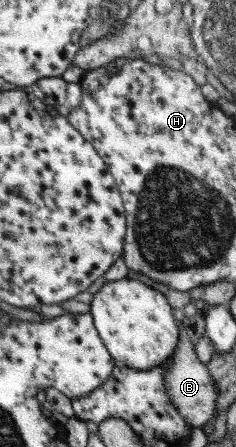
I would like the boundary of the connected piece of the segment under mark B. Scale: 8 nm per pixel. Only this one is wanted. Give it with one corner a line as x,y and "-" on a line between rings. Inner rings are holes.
181,322
177,327
177,344
174,347
171,362
168,363
168,369
164,373
164,388
167,391
168,398
172,400
172,404
176,406
176,410
180,412
180,416
192,424
192,427
201,428
207,419
215,413
214,403
217,396
216,384
210,378
206,363
199,361
195,355
195,350
187,338

